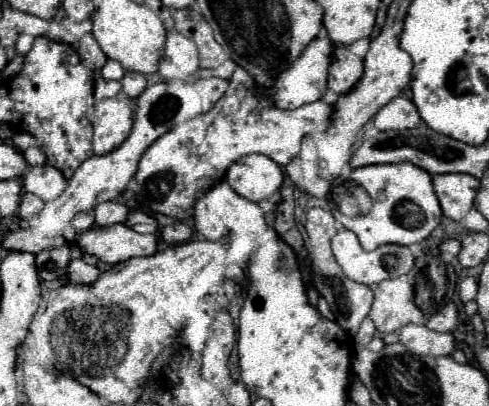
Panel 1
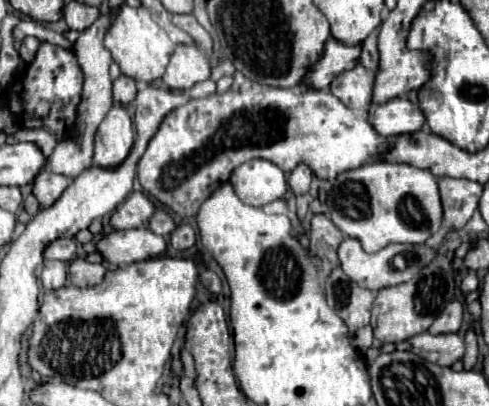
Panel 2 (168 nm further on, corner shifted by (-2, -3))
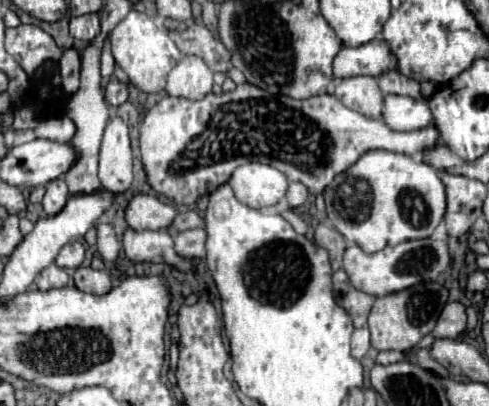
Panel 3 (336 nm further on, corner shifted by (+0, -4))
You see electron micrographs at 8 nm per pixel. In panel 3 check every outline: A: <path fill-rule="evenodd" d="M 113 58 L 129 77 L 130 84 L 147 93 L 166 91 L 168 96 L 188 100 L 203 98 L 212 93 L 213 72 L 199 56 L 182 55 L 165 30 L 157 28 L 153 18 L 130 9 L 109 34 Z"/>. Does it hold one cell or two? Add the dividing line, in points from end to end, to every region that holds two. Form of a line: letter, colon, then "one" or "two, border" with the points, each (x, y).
A: two, border (182, 55), (168, 71), (164, 90)

